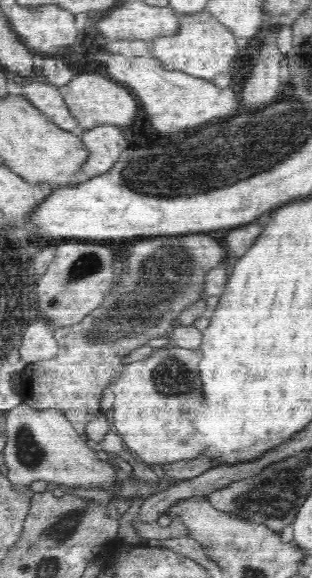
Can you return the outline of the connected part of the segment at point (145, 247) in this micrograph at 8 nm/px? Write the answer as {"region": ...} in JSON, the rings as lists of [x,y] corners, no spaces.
{"region":[[[184,234],[184,235],[171,235],[171,236],[148,236],[147,238],[136,239],[136,243],[131,246],[129,249],[129,256],[126,261],[123,263],[121,271],[117,277],[117,282],[112,283],[112,288],[109,291],[109,294],[103,299],[102,303],[90,312],[87,317],[79,321],[78,323],[72,324],[71,326],[59,327],[53,330],[54,337],[56,338],[56,343],[58,344],[58,353],[52,359],[40,360],[39,362],[34,362],[27,364],[24,369],[24,372],[19,376],[21,377],[21,390],[19,391],[25,398],[23,402],[33,407],[37,410],[45,409],[57,409],[60,410],[66,418],[70,420],[70,423],[73,425],[73,428],[77,431],[78,435],[85,436],[86,424],[89,421],[92,421],[96,416],[102,415],[100,410],[100,399],[102,399],[102,391],[114,383],[114,379],[117,379],[118,367],[120,367],[120,361],[126,355],[128,355],[134,349],[146,345],[150,339],[156,339],[156,337],[167,336],[169,339],[170,346],[182,347],[187,350],[196,350],[201,344],[203,338],[203,332],[196,327],[192,326],[182,326],[176,325],[176,320],[178,315],[182,311],[186,311],[186,307],[191,306],[195,301],[204,299],[204,276],[212,269],[216,268],[219,264],[222,264],[224,260],[227,259],[228,254],[226,247],[223,243],[218,243],[216,238],[208,236],[208,234]]]}

